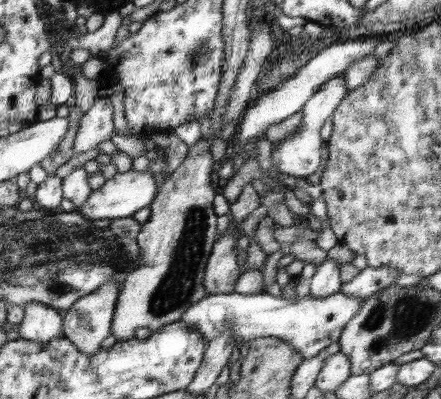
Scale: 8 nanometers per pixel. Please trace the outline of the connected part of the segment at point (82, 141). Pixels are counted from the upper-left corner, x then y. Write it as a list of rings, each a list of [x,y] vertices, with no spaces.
[[[99,96],[80,117],[73,144],[74,156],[96,148],[102,141],[110,139],[114,131],[113,106],[107,98]]]

